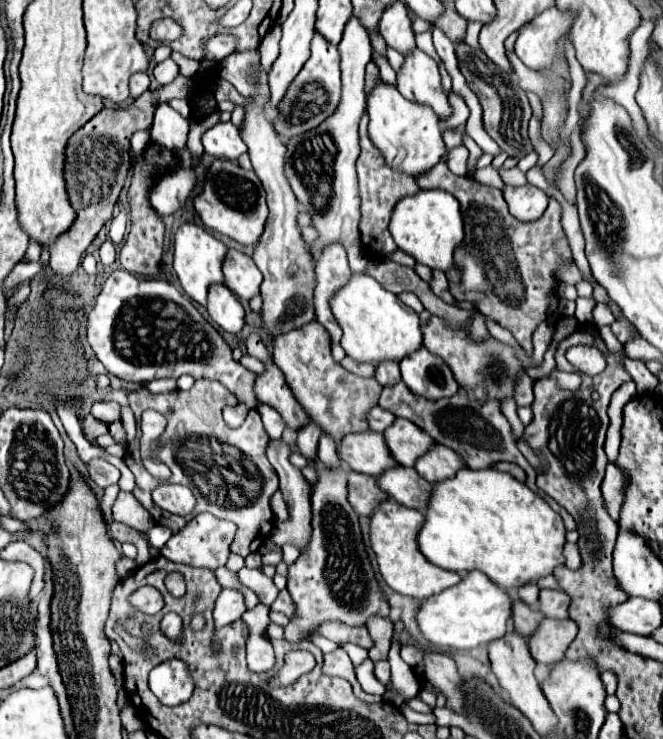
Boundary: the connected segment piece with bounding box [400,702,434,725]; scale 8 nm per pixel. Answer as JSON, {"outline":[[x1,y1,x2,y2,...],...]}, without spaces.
{"outline":[[404,702,400,710,406,720,410,723,434,723,434,715,432,713,428,713,428,715,422,715,422,713,414,713,414,711,410,711,408,707,406,707,406,702]]}

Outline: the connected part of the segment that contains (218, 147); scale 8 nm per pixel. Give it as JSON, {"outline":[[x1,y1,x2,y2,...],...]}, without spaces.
{"outline":[[216,123,202,137,204,149,216,159,236,161,242,153,248,151,246,143,240,137,240,131,232,123]]}

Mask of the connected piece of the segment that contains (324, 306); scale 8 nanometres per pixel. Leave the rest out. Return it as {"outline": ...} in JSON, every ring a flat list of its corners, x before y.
{"outline":[[330,245,330,249,326,249,316,263,314,309,316,309,316,321,322,323,326,331,332,335,332,343,340,341,342,329,330,311,330,299,336,295,338,289,342,289,350,281,350,277,352,277,352,271,348,267,344,247]]}

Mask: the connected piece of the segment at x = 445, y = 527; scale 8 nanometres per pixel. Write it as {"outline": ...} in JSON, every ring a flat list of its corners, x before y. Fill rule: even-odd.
{"outline":[[490,467,480,471,462,469,454,479,446,479,434,485,434,493,422,513,426,515,426,523,418,535,420,551,430,563,442,569,456,571,460,575,478,569,508,591,536,583,538,579,552,575,558,565,564,565,562,549,566,543,566,527,562,517,552,511,542,497,538,497,508,473,500,473]]}

